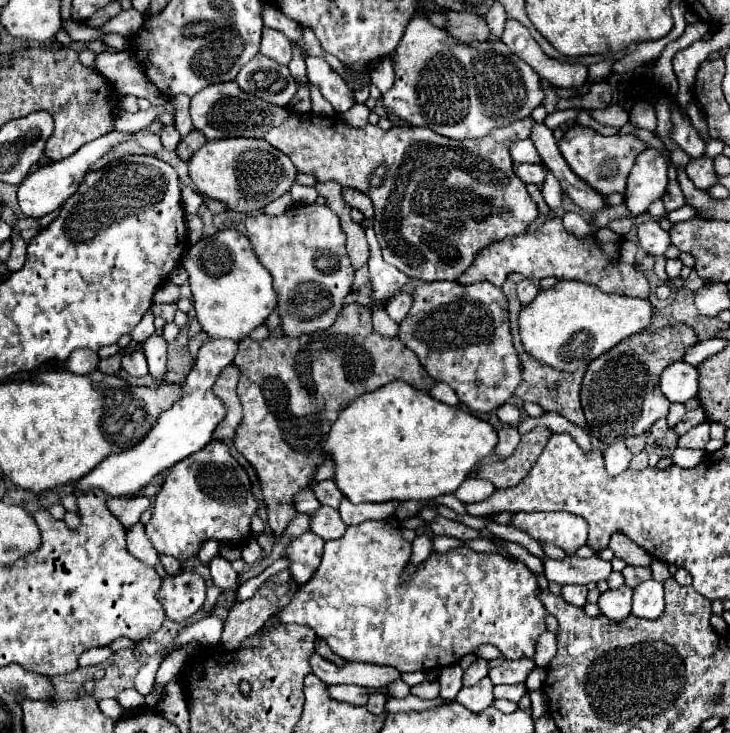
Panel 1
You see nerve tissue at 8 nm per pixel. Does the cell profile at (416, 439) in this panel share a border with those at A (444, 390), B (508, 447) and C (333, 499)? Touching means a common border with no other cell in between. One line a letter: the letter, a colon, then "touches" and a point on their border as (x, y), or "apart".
A: touches (442, 401)
B: touches (496, 440)
C: touches (337, 487)

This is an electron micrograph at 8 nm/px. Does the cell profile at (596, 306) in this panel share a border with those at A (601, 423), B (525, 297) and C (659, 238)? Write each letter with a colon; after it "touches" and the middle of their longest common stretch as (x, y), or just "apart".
A: touches (616, 345)
B: touches (533, 299)
C: apart

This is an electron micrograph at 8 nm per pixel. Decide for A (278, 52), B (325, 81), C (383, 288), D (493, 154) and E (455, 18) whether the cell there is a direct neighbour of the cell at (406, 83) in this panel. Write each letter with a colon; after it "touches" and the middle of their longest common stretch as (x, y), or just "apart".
A: apart
B: apart
C: apart
D: touches (465, 138)
E: touches (460, 41)

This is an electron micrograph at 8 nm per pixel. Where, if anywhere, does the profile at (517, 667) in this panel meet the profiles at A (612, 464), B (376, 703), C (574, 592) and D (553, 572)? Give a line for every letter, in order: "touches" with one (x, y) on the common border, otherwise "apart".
A: apart
B: apart
C: apart
D: apart

